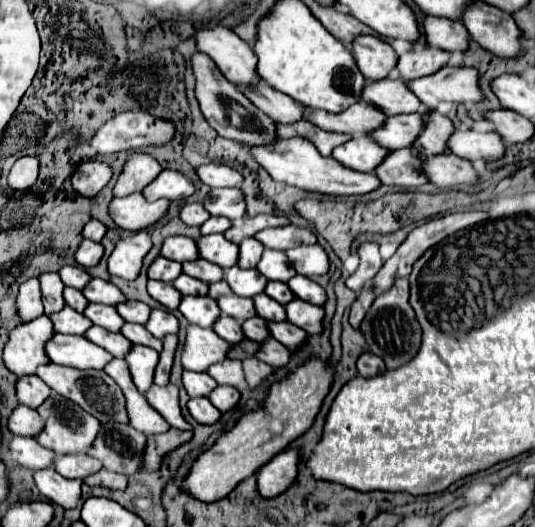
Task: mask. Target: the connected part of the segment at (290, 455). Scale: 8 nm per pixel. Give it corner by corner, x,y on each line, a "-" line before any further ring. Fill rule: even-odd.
282,450
270,462
258,468
256,484
262,498
274,498
284,492
298,472
298,450

